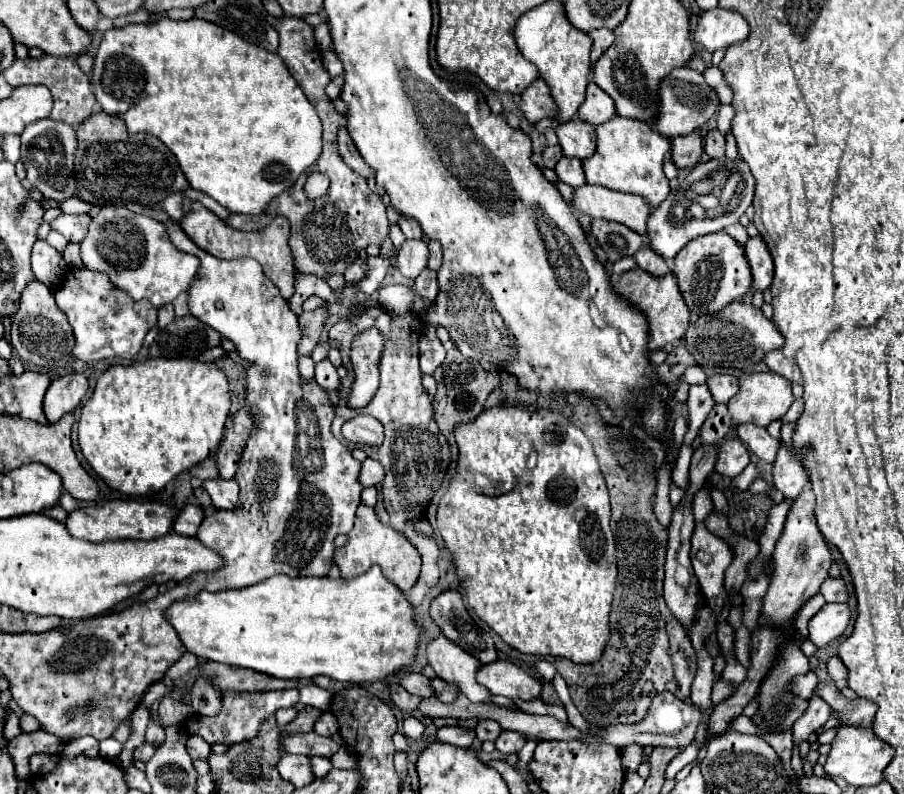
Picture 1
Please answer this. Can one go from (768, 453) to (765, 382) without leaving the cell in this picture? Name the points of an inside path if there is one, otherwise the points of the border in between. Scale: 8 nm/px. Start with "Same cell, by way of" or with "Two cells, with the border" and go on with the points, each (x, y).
Two cells, with the border (734, 427), (738, 425), (743, 425), (744, 423), (753, 423), (754, 425), (766, 428)

